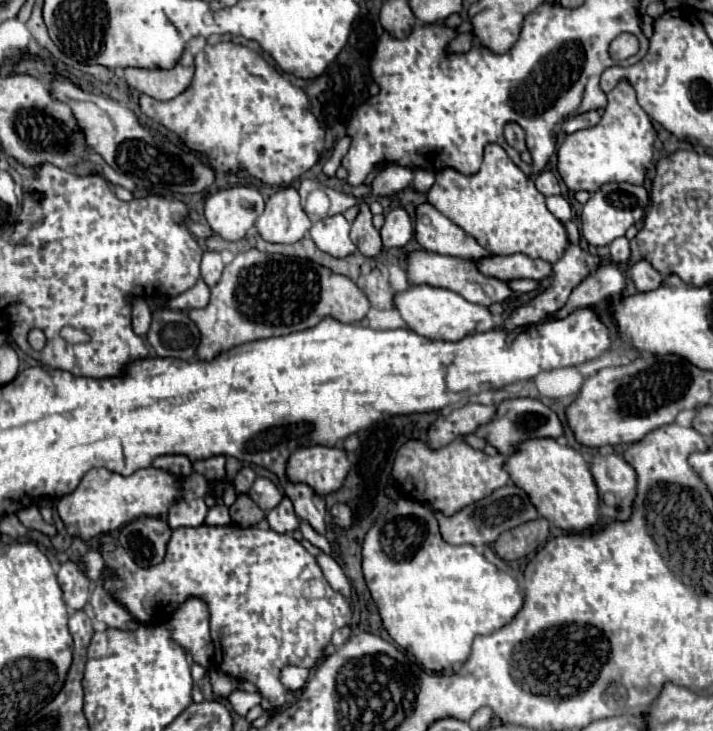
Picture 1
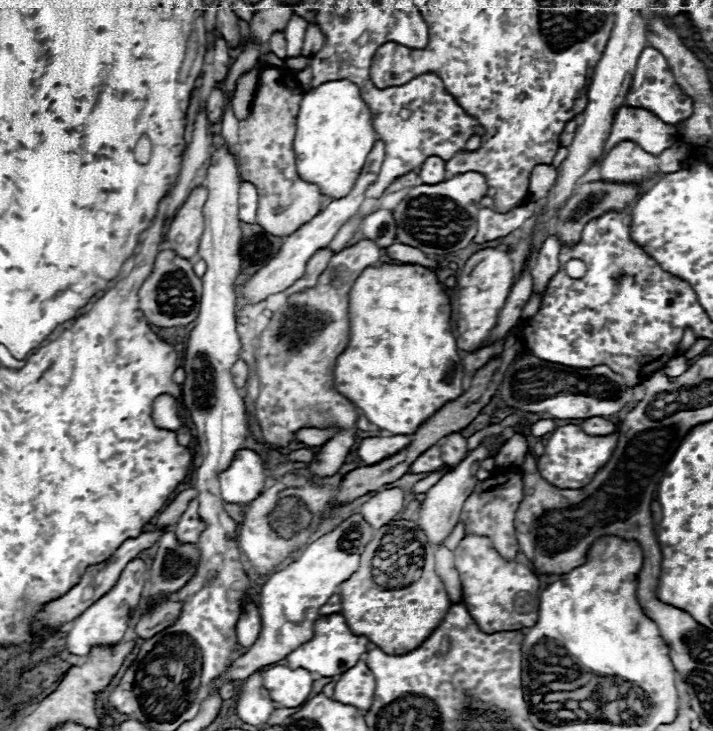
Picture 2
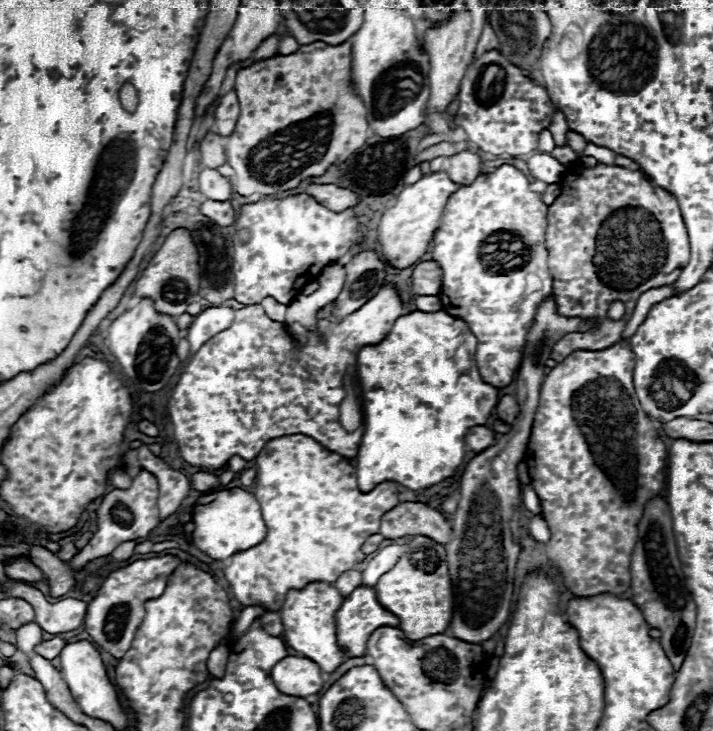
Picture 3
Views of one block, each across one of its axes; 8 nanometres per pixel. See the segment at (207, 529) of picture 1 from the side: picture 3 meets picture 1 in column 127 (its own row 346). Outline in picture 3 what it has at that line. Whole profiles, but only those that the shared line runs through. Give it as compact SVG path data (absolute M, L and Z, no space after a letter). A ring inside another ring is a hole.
M604 164L574 168L562 178L560 196L550 206L546 246L550 248L558 314L564 318L602 318L600 330L564 334L550 354L556 362L562 362L574 350L604 350L616 344L640 294L666 284L654 276L684 268L690 258L688 232L678 200L656 186L642 170ZM616 300L626 306L626 312L620 320L610 320L606 312Z

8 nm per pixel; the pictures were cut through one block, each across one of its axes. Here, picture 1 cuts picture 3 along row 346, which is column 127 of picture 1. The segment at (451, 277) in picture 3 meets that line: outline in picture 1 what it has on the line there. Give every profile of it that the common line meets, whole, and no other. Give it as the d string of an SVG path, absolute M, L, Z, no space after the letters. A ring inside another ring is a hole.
M92 468L78 488L58 502L58 514L70 536L90 540L108 532L116 532L140 516L166 516L168 508L180 498L178 480L158 468L144 468L132 476L120 476L106 468Z

